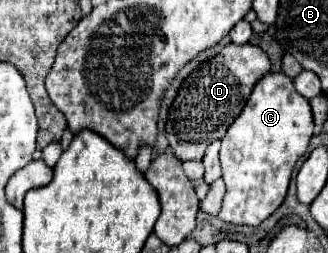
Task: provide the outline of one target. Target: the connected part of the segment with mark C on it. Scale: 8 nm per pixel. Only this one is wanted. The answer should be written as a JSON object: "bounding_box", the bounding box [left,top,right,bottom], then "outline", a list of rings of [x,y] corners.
{"bounding_box":[218,72,312,226],"outline":[[[282,72],[264,74],[260,82],[254,86],[244,110],[240,112],[240,116],[234,120],[234,124],[228,128],[226,136],[222,138],[220,162],[224,172],[222,178],[226,182],[226,196],[218,216],[224,222],[240,224],[240,226],[258,226],[262,220],[266,220],[282,204],[296,160],[306,152],[310,138],[312,138],[310,102],[294,90],[294,84],[286,74]]]}

